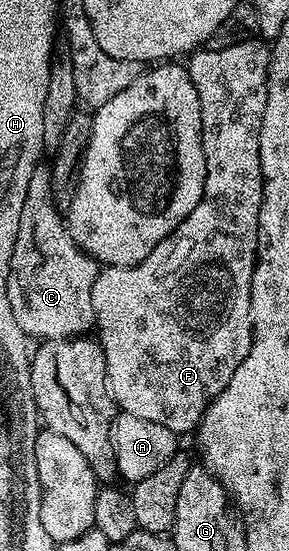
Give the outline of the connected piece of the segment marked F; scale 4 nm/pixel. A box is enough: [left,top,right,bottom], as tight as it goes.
[93,38,271,434]

